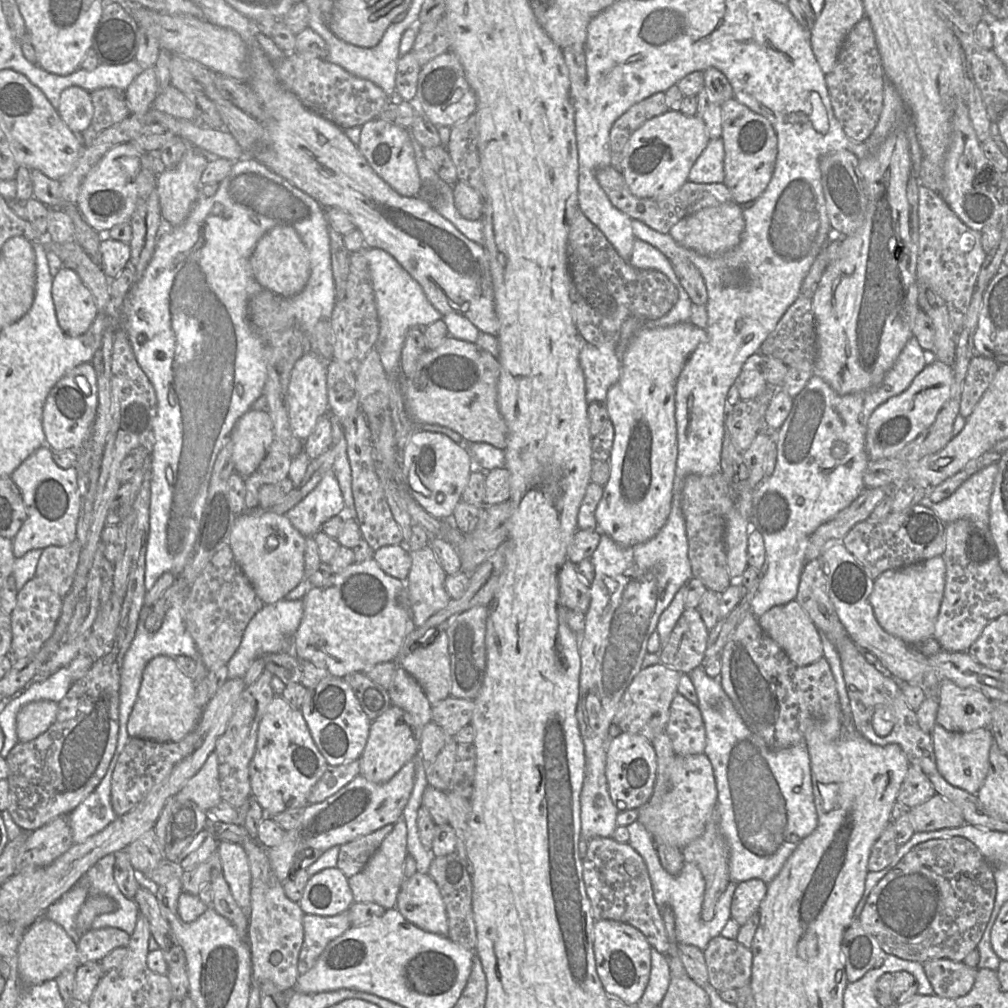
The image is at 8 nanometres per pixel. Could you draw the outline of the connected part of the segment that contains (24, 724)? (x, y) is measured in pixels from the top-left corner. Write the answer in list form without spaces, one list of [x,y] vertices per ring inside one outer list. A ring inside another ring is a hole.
[[[33,701],[24,705],[17,714],[17,735],[20,742],[34,740],[55,722],[58,702]]]

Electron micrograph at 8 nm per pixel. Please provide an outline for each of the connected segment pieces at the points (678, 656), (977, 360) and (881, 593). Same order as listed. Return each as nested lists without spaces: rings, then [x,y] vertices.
[[[686,609],[673,628],[668,642],[659,651],[660,663],[681,674],[690,674],[702,664],[710,631],[697,609]]]
[[[974,356],[972,358],[962,386],[959,410],[961,416],[967,419],[972,414],[999,367],[1000,364],[986,357]]]
[[[942,556],[883,572],[875,581],[870,596],[874,615],[889,634],[909,645],[933,636],[940,611],[946,580],[946,565]]]

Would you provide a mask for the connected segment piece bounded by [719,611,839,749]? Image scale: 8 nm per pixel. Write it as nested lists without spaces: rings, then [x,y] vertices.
[[[751,611],[737,625],[722,649],[719,681],[746,726],[774,749],[803,744],[808,719],[814,712],[839,702],[835,680],[827,660],[822,657],[812,664],[797,666],[762,630],[758,618]]]

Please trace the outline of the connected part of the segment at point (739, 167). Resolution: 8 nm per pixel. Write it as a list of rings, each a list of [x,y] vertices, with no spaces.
[[[734,97],[721,105],[724,184],[738,205],[755,201],[768,186],[777,157],[777,136],[770,122]]]

